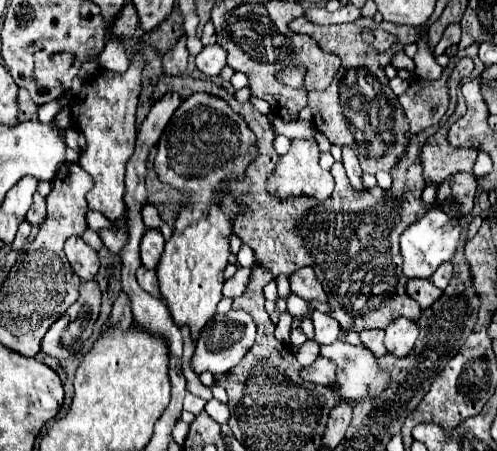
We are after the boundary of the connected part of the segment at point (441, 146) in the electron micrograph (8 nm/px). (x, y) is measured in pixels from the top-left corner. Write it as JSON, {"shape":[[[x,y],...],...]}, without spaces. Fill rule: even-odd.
{"shape":[[[447,124],[421,148],[425,180],[433,180],[437,184],[441,184],[455,172],[471,172],[475,158],[475,148],[455,148],[447,142]]]}

